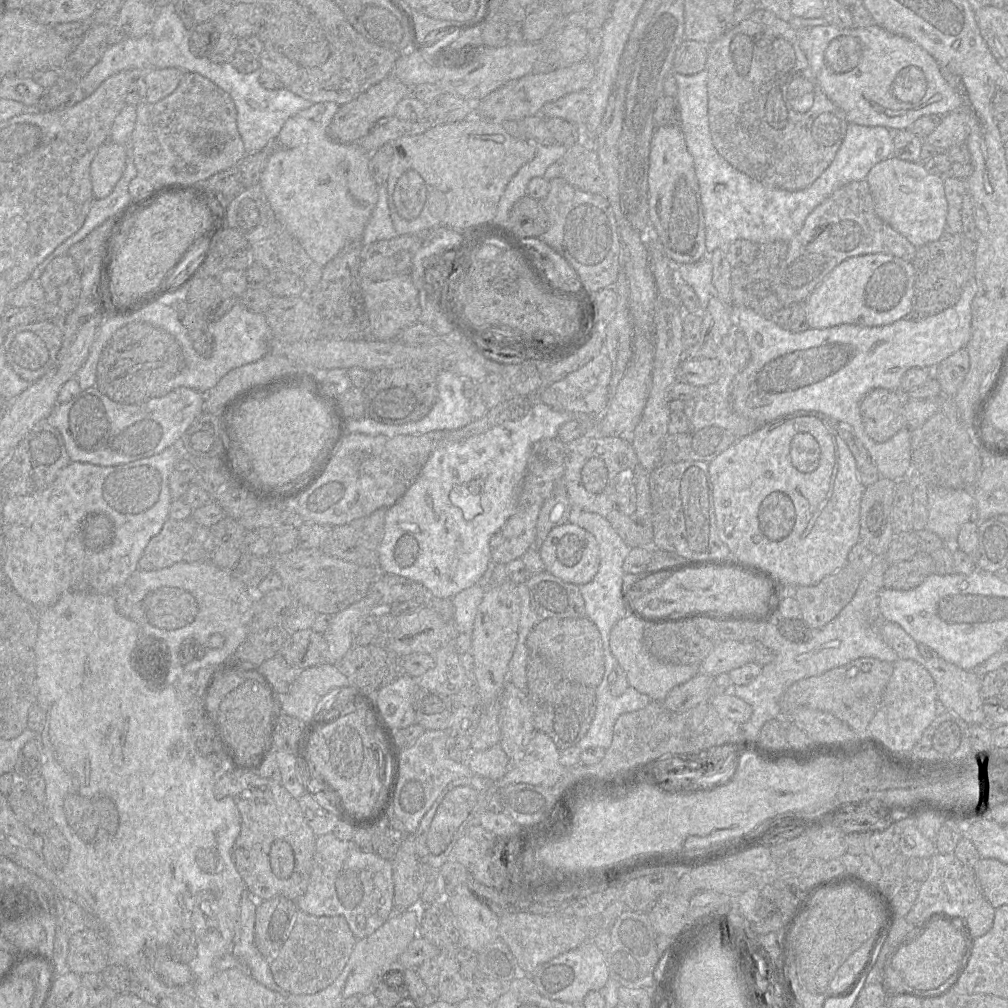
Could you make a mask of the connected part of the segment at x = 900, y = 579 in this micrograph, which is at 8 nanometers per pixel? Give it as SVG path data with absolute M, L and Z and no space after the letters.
M918 551L908 560L888 565L883 577L883 589L908 591L921 585L935 572L929 553Z

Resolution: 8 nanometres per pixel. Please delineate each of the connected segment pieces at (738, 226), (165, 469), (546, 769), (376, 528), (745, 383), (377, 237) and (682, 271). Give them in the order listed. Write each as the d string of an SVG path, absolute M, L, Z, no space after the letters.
M703 70L693 75L673 72L671 75L678 86L676 99L680 109L680 127L688 152L693 158L700 187L707 254L713 253L718 248L727 248L736 240L749 240L759 245L777 240L789 242L802 228L807 216L834 191L850 182L864 180L874 165L893 156L894 132L892 130L881 126L861 126L848 123L846 135L833 161L809 187L798 191L770 188L735 169L716 150L709 127L707 71Z
M180 440L159 454L127 464L99 466L70 462L46 489L24 496L6 497L2 513L5 544L3 572L7 583L39 610L55 604L69 591L113 594L139 569L138 562L152 537L169 518L172 502L168 480L181 455Z
M535 731L521 760L510 766L505 775L495 782L497 789L517 783L552 788L566 769L559 763L559 757L560 750L551 737Z
M379 508L368 516L333 527L321 550L358 565L378 567L387 509Z
M970 281L959 301L952 307L923 319L906 317L884 326L860 326L843 324L825 329L808 329L793 333L762 316L758 310L733 307L735 325L744 333L750 349L750 360L733 379L731 403L733 410L760 426L779 417L798 411L825 414L834 422L848 427L869 452L881 477L898 481L912 470L911 431L905 427L883 443L870 438L864 430L860 414L860 402L873 389L898 391L904 374L912 368L936 368L950 355L966 347L971 337L972 301L977 285Z
M386 183L378 185L378 200L362 235L363 245L398 236L388 208Z
M710 256L692 264L681 264L676 267L676 277L679 283L688 284L695 291L701 312L705 311L712 296L714 296L713 265Z

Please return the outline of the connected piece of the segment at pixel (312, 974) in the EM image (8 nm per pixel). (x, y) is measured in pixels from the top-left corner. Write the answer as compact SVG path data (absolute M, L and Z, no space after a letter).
M297 911L293 928L274 959L268 959L275 983L289 994L311 995L331 985L342 973L357 939L341 916L316 917Z

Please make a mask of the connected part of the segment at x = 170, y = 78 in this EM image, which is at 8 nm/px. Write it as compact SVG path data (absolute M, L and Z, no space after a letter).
M152 68L145 71L144 79L148 88L146 102L156 103L172 94L184 74L178 68Z

